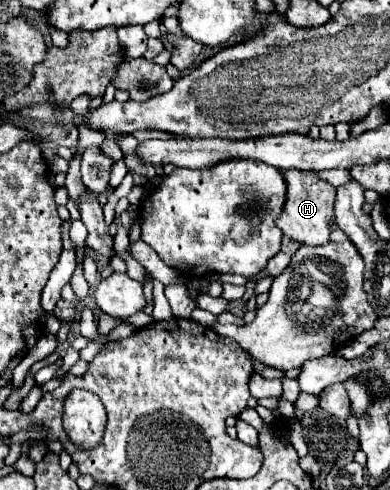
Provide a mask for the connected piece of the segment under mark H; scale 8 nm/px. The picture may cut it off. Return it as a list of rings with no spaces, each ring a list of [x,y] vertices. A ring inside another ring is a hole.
[[[283,170],[287,182],[287,202],[283,208],[277,226],[285,236],[303,244],[303,246],[325,246],[331,238],[331,222],[333,222],[333,204],[335,204],[335,188],[317,178],[313,172],[303,170]]]

